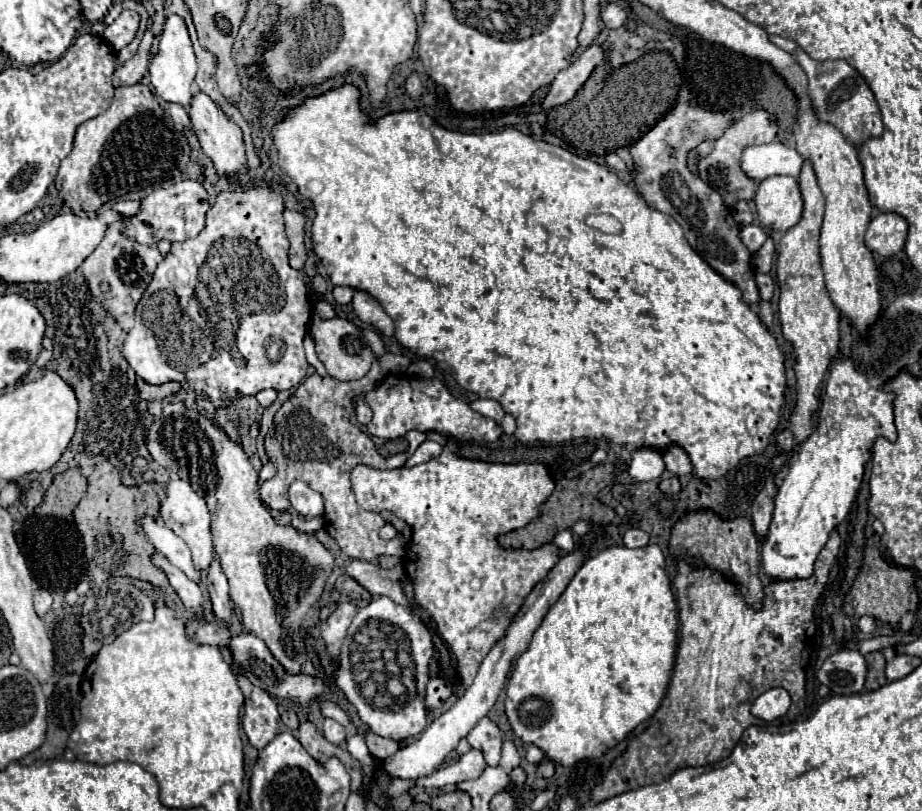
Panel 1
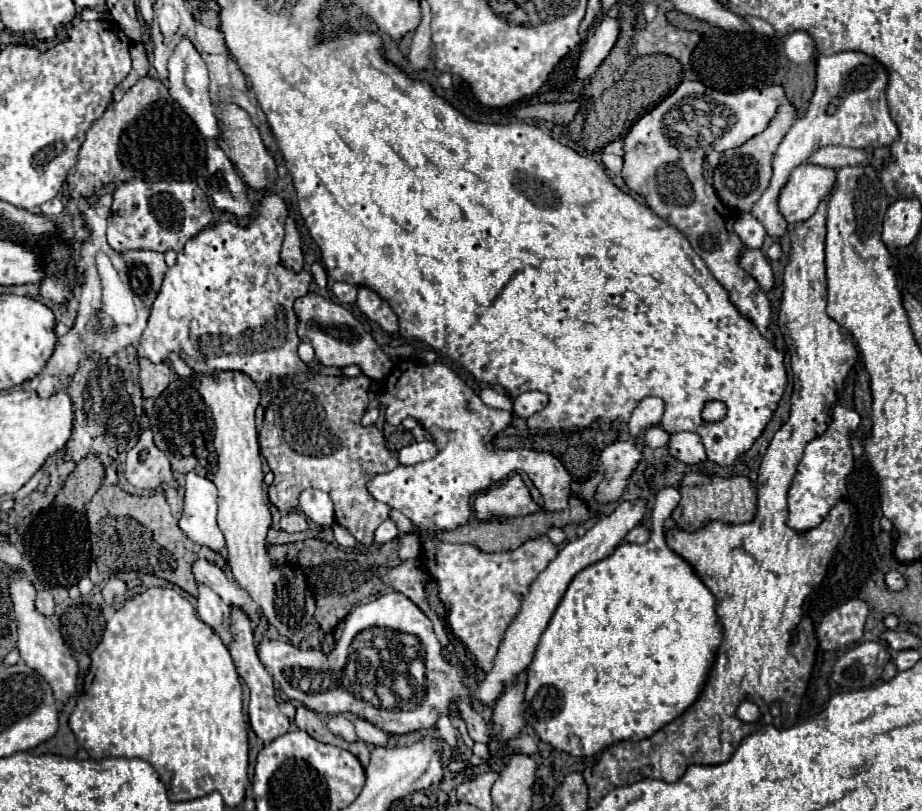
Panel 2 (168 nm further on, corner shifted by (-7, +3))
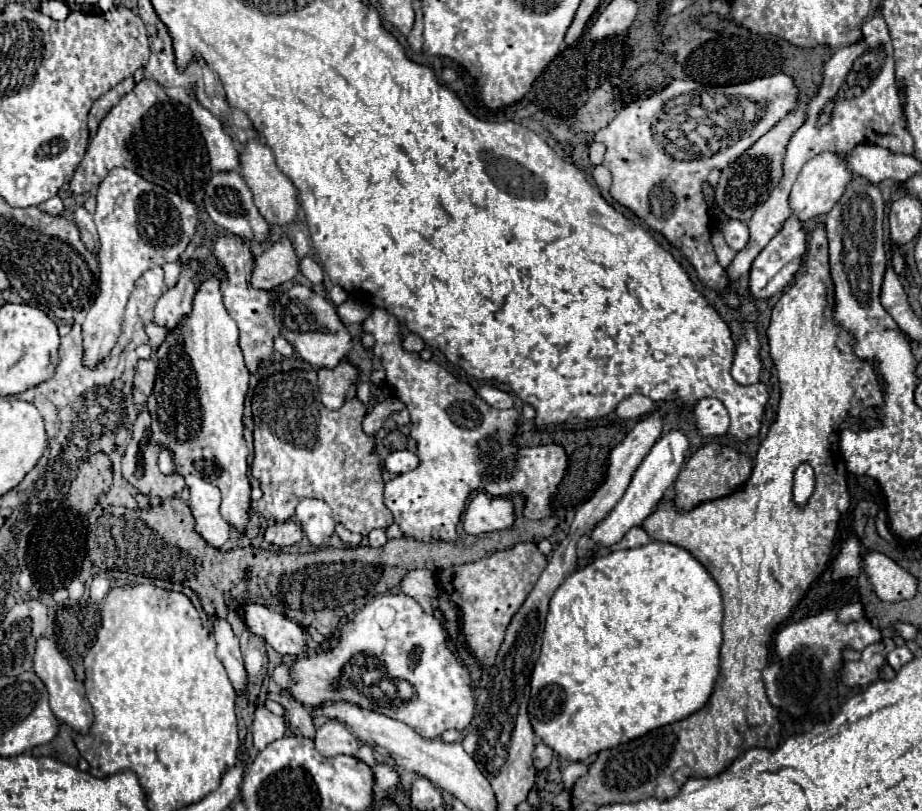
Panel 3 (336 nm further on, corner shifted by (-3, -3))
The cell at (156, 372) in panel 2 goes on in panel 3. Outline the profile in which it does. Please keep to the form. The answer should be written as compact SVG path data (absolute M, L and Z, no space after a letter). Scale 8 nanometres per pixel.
M151 359L137 363L135 381L133 381L133 399L135 399L135 403L145 403L147 401L147 397L153 391L155 375L157 375L157 367Z

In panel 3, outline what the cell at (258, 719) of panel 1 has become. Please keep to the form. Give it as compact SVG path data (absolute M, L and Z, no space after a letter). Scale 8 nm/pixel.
M257 705L253 713L253 743L259 751L263 751L269 743L275 739L281 739L285 735L285 719L273 715L263 705Z

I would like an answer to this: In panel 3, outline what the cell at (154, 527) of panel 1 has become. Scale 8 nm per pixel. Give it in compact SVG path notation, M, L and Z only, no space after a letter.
M245 603L243 613L247 627L263 637L283 657L299 657L307 653L307 633L301 625L255 603Z

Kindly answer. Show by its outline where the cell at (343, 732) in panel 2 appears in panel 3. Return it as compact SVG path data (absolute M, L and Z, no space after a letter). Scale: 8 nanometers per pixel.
M327 721L323 727L319 727L313 741L317 751L325 757L333 757L341 753L355 755L359 749L359 739L339 721Z

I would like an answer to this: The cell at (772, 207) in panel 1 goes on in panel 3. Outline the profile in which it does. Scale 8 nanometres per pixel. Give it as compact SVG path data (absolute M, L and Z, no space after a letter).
M825 151L821 155L815 155L809 163L805 163L805 167L801 169L793 189L791 189L791 197L789 197L789 205L795 217L809 221L817 215L825 215L833 209L833 205L839 201L839 197L845 193L845 187L855 179L855 173L849 171L847 159L841 157L839 153L831 153Z

